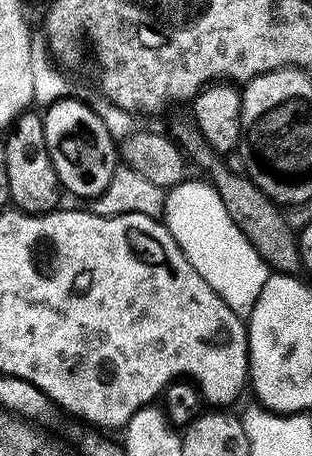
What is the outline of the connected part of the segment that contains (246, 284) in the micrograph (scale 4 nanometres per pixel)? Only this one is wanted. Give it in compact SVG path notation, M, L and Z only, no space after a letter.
M191 179L172 188L165 197L163 222L187 261L191 261L195 273L199 273L199 277L203 277L203 281L207 281L207 285L231 305L235 314L248 317L259 293L263 293L271 269L263 257L259 257L251 241L247 241L239 225L231 221L231 213L227 213L212 182L204 182Z

